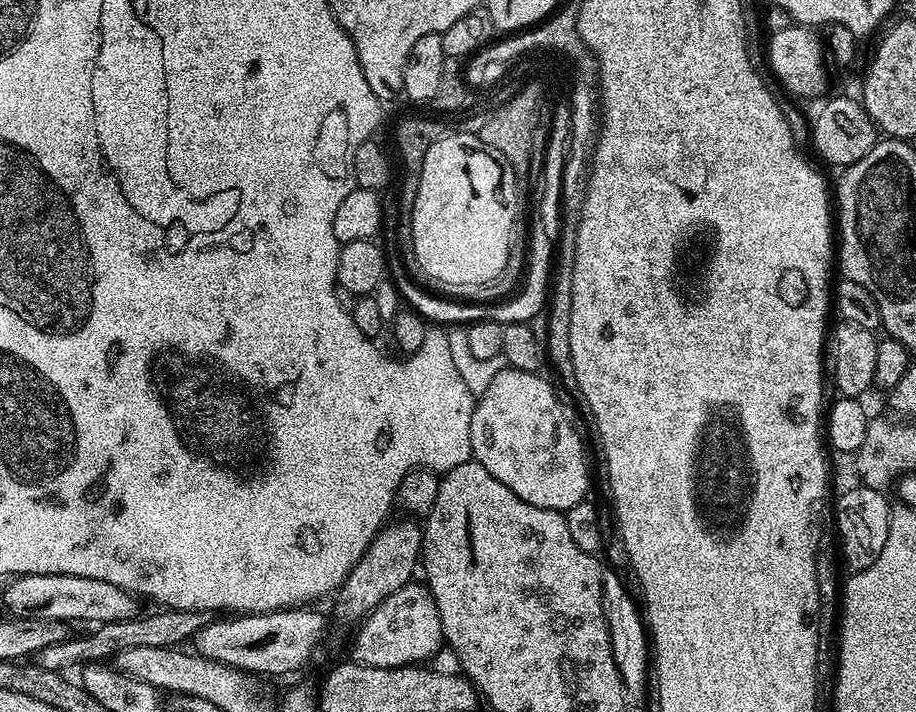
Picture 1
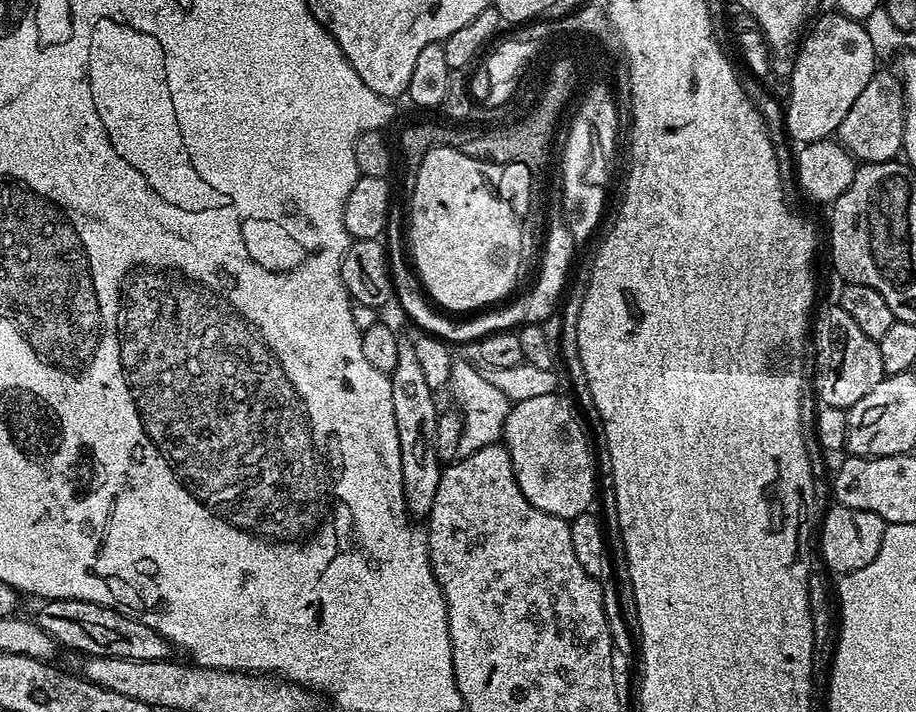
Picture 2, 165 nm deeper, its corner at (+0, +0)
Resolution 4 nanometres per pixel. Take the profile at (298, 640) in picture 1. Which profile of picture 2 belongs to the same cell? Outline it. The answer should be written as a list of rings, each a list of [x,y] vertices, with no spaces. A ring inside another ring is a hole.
[[[45,600],[34,613],[36,625],[55,638],[57,645],[77,648],[84,656],[113,656],[131,660],[167,660],[170,645],[150,626],[118,610],[81,600]]]

